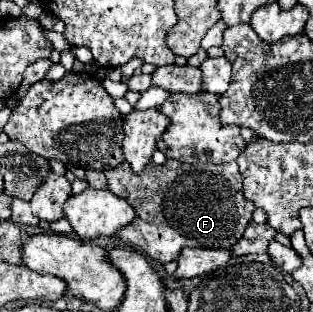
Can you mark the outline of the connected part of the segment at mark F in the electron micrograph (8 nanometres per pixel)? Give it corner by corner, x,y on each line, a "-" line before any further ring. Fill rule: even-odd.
127,161
117,165
115,169
105,171
107,187
129,201
133,205
137,217
125,225
117,235
121,241
139,247
145,255
159,263
167,263
177,259
183,247
209,247
209,249
231,249
243,235
247,223
251,221
251,213
255,205
243,197
243,183
237,169
237,161
231,163
203,163
203,165
189,165
181,161
169,161
165,165
149,165
143,173
135,175

